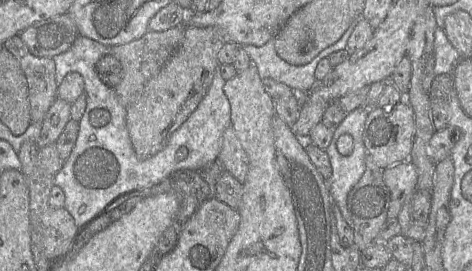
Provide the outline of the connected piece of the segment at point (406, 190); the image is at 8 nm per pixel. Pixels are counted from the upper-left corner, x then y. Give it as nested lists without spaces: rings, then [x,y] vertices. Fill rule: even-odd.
[[[409,160],[392,165],[383,170],[383,180],[391,192],[387,219],[395,219],[404,202],[412,198],[417,189],[416,167]]]

